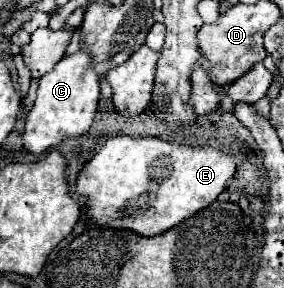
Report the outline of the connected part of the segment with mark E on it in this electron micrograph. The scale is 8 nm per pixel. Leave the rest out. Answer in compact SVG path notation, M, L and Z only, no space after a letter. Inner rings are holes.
M113 136L79 172L75 194L87 198L91 224L157 236L217 200L233 174L235 158L217 148L193 148L153 136Z

